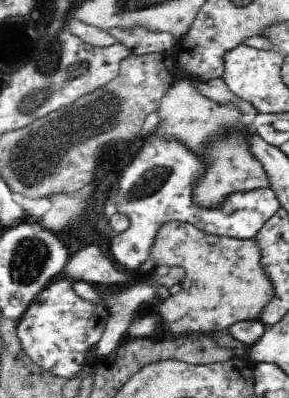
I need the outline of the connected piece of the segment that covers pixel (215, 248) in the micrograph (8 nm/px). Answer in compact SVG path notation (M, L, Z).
M169 221L157 235L152 258L156 266L181 266L186 276L179 283L181 290L166 300L145 304L150 312L157 313L163 327L155 336L157 340L170 337L183 339L193 334L212 334L227 330L243 319L258 320L263 306L273 296L272 286L262 274L258 259L261 258L254 239L213 236L201 233L192 224Z

